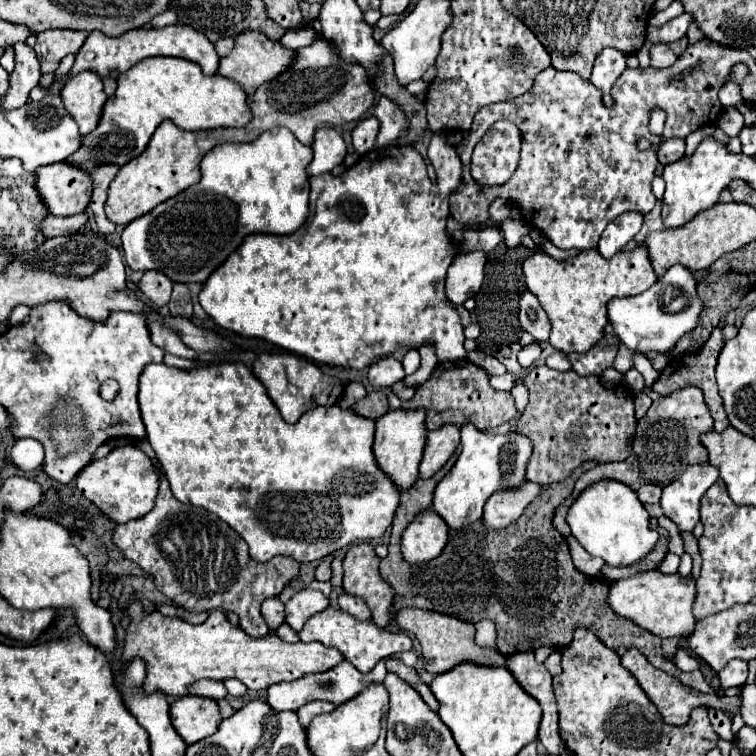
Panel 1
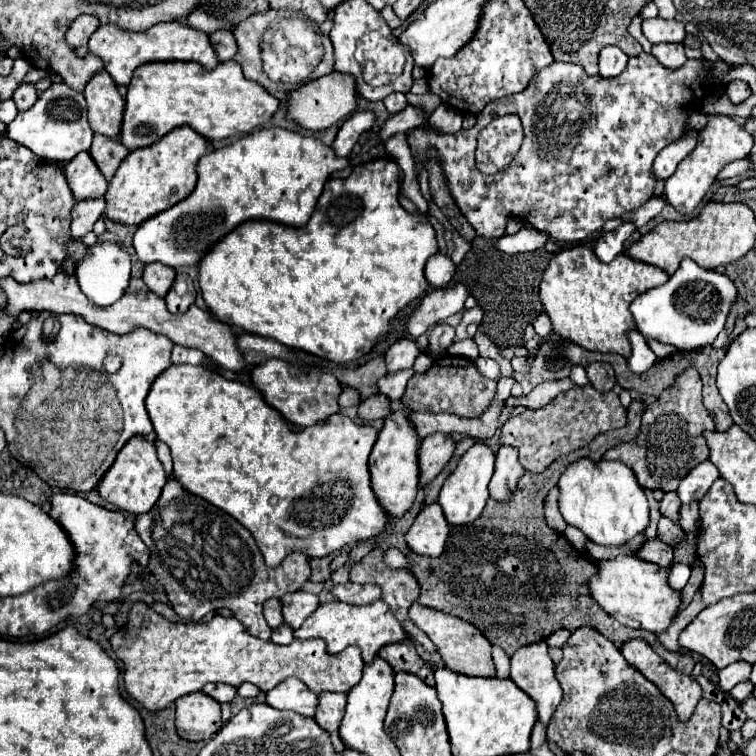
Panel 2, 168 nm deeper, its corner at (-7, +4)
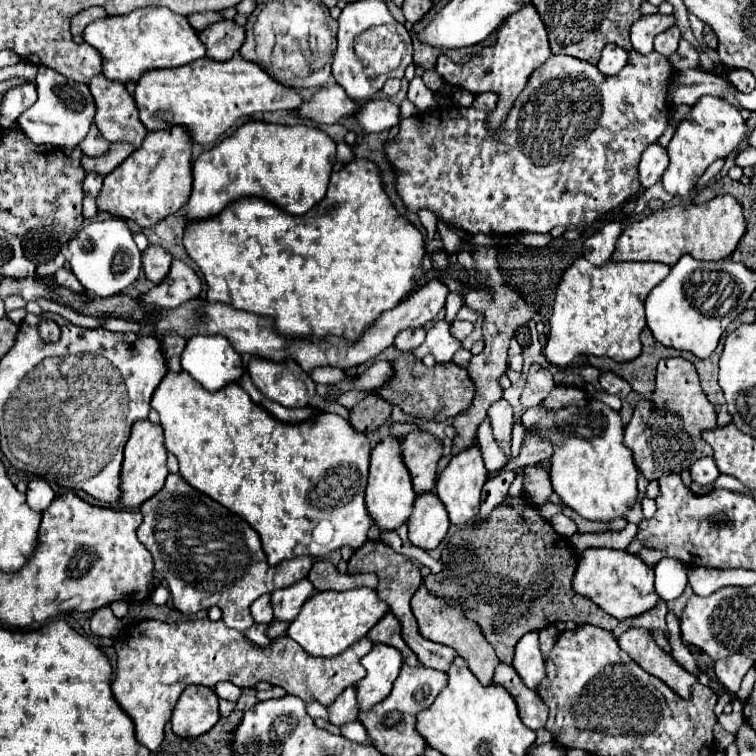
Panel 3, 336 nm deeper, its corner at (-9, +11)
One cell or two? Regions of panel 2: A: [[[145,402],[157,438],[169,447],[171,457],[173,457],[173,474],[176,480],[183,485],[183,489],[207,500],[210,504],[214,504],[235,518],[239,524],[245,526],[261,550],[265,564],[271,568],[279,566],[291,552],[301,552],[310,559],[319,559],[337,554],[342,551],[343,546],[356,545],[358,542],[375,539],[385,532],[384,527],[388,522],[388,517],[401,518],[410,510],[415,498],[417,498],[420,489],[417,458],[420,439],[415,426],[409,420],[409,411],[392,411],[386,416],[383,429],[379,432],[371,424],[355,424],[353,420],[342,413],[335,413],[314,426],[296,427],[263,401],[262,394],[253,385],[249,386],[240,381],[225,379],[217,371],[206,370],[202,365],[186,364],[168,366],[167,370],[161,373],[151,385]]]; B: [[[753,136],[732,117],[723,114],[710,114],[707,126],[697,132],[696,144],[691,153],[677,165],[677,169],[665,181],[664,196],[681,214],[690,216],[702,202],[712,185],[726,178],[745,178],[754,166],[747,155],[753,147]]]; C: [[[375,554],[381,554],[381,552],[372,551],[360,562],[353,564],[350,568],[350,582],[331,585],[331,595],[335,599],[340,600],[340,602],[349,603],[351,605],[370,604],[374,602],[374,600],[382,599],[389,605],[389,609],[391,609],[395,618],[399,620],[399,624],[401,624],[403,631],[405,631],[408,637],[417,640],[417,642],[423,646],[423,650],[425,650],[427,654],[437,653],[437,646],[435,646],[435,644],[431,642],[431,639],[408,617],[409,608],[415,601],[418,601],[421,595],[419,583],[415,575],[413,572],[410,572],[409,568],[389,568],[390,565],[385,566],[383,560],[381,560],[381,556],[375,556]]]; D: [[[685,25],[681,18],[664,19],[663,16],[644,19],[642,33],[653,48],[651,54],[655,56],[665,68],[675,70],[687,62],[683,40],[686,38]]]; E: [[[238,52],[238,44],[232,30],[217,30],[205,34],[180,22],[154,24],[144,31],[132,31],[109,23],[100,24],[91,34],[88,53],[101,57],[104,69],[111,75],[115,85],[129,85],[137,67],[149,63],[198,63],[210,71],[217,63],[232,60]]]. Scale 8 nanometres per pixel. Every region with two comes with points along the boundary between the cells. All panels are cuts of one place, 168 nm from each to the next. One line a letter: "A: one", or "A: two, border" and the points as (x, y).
A: two, border (378, 432), (370, 449), (367, 465), (370, 475), (370, 488), (374, 498), (388, 516)
B: two, border (746, 157), (729, 161), (716, 174), (715, 179), (717, 181)
C: two, border (350, 582), (374, 583), (379, 587), (381, 598)
D: two, border (681, 43), (659, 42), (653, 45)
E: two, border (208, 34), (209, 43), (218, 62)

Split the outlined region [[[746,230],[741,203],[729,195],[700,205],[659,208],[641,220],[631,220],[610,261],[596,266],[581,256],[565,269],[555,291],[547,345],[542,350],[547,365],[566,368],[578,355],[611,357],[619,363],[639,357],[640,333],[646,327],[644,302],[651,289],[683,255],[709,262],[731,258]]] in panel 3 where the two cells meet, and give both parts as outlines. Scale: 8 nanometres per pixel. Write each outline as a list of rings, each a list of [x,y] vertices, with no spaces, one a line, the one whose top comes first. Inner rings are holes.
[[[719,195],[700,205],[667,206],[654,210],[641,220],[631,220],[630,225],[623,229],[619,237],[611,260],[615,262],[659,262],[665,263],[667,266],[673,266],[683,255],[689,254],[697,260],[721,261],[722,259],[731,258],[746,230],[747,225],[741,203],[736,201],[735,197],[729,195]]]
[[[578,257],[565,269],[555,291],[547,345],[542,350],[547,365],[566,368],[578,355],[611,357],[619,363],[639,357],[640,333],[646,327],[645,299],[669,272],[671,266],[659,262],[610,260],[596,266]]]

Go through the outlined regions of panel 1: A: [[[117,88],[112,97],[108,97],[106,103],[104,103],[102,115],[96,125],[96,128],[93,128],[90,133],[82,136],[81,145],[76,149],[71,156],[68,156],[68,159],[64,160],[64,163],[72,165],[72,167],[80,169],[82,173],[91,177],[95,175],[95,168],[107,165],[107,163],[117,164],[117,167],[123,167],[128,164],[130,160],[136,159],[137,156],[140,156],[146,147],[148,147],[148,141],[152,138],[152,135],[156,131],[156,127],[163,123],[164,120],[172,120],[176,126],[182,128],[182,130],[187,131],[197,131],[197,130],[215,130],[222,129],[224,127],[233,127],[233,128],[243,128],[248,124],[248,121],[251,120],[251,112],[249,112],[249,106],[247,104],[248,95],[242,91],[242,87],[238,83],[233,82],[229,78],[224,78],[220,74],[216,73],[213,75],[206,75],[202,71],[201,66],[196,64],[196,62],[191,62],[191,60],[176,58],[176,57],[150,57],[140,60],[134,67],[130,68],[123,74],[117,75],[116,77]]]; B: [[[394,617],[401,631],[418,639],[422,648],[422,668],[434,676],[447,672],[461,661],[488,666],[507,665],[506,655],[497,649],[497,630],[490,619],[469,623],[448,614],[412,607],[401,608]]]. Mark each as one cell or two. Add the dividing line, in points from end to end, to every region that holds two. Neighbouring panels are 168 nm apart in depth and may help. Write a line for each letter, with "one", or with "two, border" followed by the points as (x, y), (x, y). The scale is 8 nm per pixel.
A: one
B: two, border (474, 623), (475, 641), (480, 646), (496, 647)

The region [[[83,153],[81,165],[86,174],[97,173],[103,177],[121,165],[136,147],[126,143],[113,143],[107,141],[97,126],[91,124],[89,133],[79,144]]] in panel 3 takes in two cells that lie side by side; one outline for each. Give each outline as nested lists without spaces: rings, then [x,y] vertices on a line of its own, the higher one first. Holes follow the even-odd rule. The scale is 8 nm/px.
[[[91,124],[89,133],[85,136],[85,139],[81,141],[79,147],[83,154],[88,155],[89,157],[103,157],[106,153],[111,150],[111,142],[107,141],[101,133],[97,126]]]
[[[113,143],[111,150],[103,155],[103,157],[89,157],[83,154],[81,165],[86,174],[97,173],[103,177],[112,173],[112,171],[121,165],[130,153],[136,150],[136,147],[126,143]]]

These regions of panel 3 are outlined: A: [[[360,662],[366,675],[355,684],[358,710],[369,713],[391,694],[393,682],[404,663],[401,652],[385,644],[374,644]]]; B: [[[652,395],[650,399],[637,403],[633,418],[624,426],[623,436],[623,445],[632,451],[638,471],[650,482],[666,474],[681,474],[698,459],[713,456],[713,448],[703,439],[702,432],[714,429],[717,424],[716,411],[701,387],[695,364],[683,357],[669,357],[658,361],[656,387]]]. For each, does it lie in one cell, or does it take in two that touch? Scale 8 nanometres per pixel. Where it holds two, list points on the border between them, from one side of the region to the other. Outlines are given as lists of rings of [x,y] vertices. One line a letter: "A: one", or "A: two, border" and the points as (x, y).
A: one
B: one

